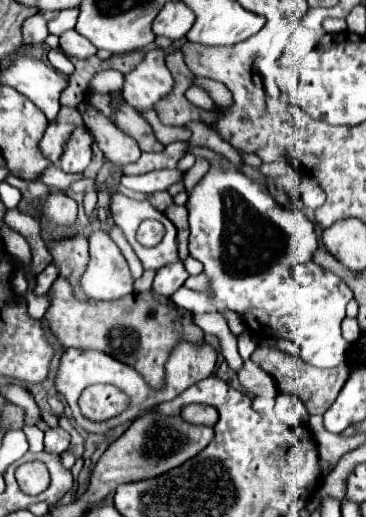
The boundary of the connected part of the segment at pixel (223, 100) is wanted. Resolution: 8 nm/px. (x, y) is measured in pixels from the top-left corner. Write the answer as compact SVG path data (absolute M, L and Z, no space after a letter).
M196 77L194 83L202 85L202 87L208 87L210 89L210 97L214 97L214 101L216 101L218 107L222 107L222 109L232 107L232 103L234 103L232 101L232 93L222 83L212 81L212 79L204 79L204 77Z

